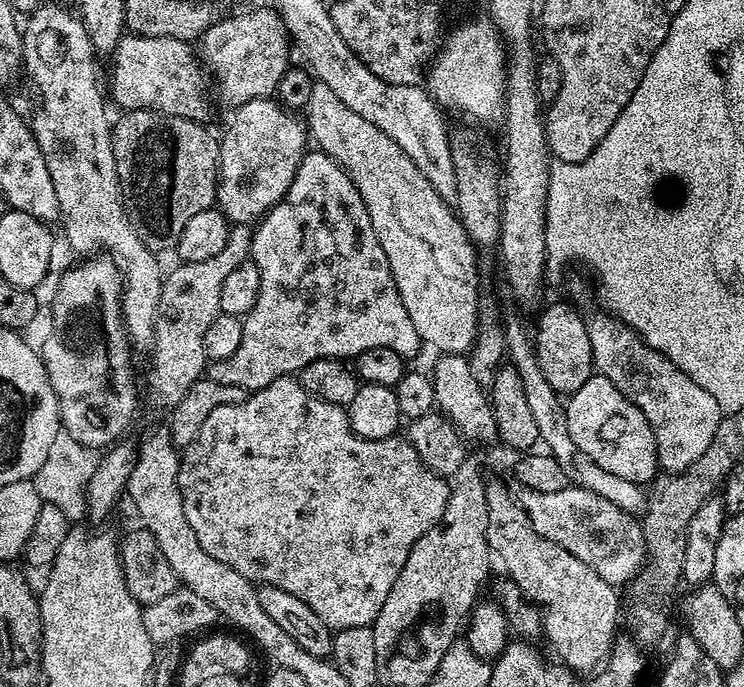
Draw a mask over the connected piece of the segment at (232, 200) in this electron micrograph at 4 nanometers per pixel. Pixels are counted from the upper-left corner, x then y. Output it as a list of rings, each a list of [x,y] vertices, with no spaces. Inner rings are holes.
[[[263,96],[239,105],[228,120],[224,137],[219,137],[220,166],[217,173],[217,207],[234,224],[253,223],[261,219],[274,205],[288,195],[288,190],[298,174],[299,164],[306,153],[304,143],[309,143],[310,133],[305,121],[295,111],[289,110],[279,99]]]

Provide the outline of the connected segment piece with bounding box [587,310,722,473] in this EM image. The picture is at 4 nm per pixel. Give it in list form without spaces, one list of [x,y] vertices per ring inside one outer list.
[[[599,310],[593,316],[587,317],[588,333],[590,334],[590,350],[592,351],[592,363],[595,371],[601,376],[610,378],[614,386],[620,392],[627,396],[642,414],[650,422],[654,430],[656,439],[656,463],[665,473],[682,472],[702,454],[709,449],[710,442],[714,439],[715,431],[718,430],[718,424],[722,417],[718,402],[714,402],[714,394],[709,394],[698,386],[682,369],[674,366],[670,358],[666,358],[658,350],[654,350],[646,341],[642,339],[626,322],[622,322],[617,316],[609,314],[607,311]]]

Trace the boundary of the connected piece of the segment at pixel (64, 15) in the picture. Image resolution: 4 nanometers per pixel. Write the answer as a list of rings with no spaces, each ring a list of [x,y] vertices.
[[[41,3],[35,12],[27,17],[28,25],[22,28],[24,38],[23,71],[32,75],[32,84],[36,87],[36,96],[40,105],[30,117],[30,127],[45,156],[46,168],[54,182],[54,191],[58,193],[60,203],[59,223],[64,224],[64,236],[68,244],[84,258],[93,254],[107,254],[122,269],[124,277],[124,295],[120,298],[120,311],[124,314],[124,328],[128,339],[137,349],[147,349],[156,338],[156,315],[160,301],[162,271],[157,253],[151,252],[138,238],[134,226],[128,221],[120,195],[120,179],[116,173],[114,150],[112,149],[112,124],[108,112],[104,109],[106,96],[100,93],[100,84],[96,81],[96,59],[98,53],[86,34],[83,19],[75,11],[63,8],[60,4]]]

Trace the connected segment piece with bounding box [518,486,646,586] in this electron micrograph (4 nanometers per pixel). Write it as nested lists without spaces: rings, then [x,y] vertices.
[[[569,486],[566,490],[557,490],[555,494],[542,494],[526,487],[521,487],[519,491],[519,502],[526,510],[534,530],[538,530],[542,538],[550,538],[550,542],[562,546],[562,550],[570,550],[574,558],[582,558],[582,562],[586,562],[586,566],[590,566],[590,570],[594,570],[598,578],[613,586],[621,586],[620,584],[624,586],[644,566],[646,561],[644,532],[641,521],[633,513],[618,510],[614,502],[606,502],[606,498],[598,498],[598,494],[575,486]]]

